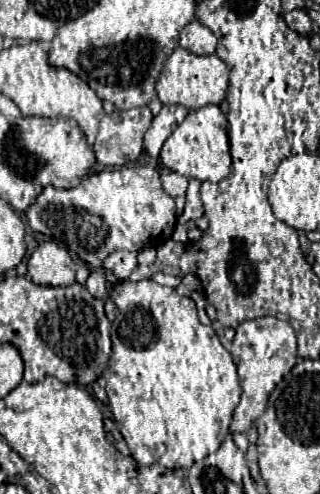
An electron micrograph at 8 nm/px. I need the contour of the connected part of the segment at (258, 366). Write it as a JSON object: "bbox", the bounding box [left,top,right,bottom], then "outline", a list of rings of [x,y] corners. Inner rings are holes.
{"bbox":[229,317,297,433],"outline":[[[259,317],[259,319],[243,321],[235,329],[235,339],[229,351],[237,365],[239,383],[243,389],[241,401],[233,413],[231,433],[233,431],[245,433],[251,427],[251,423],[265,411],[269,393],[283,379],[283,375],[287,375],[291,367],[297,363],[297,339],[293,327],[287,321],[279,321],[277,317]]]}

